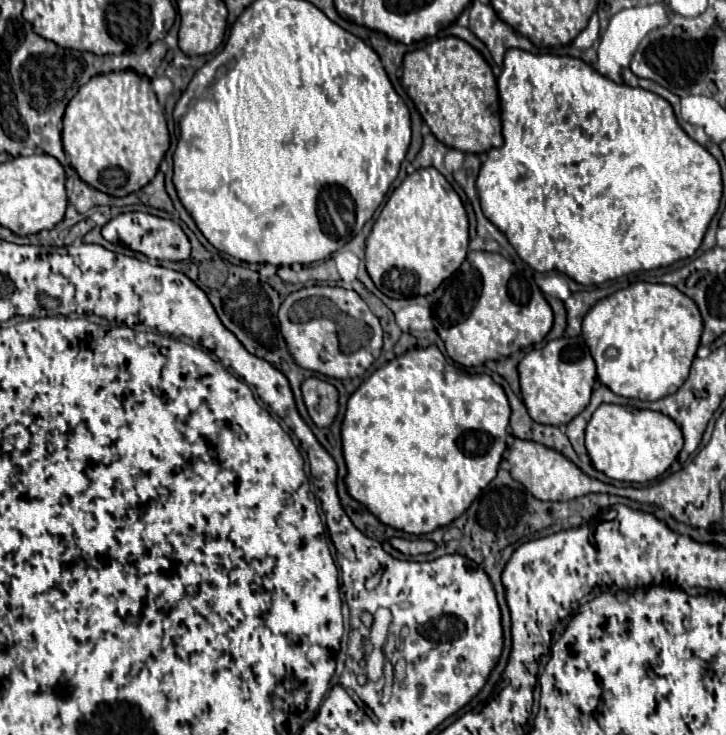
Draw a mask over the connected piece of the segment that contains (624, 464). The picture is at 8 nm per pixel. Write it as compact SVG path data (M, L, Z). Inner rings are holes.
M600 404L586 426L586 450L596 470L620 482L648 482L662 476L682 450L682 432L672 418L618 404Z

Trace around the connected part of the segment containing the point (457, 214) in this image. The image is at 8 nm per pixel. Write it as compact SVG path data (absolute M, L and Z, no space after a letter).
M420 168L390 194L366 240L366 268L376 288L390 298L434 292L468 252L468 218L460 196L436 168Z

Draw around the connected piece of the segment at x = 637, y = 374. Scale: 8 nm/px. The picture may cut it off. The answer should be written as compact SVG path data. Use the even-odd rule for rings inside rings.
M636 282L606 296L588 310L582 322L582 338L598 366L598 380L614 394L636 400L660 400L676 392L686 382L690 364L700 344L700 334L702 318L698 306L674 286L650 282Z

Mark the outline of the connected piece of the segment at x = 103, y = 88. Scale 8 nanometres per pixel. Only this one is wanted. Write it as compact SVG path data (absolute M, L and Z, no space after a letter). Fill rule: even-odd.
M132 70L92 76L68 102L62 144L78 176L100 192L126 196L146 186L170 146L164 110L150 88L150 80Z

